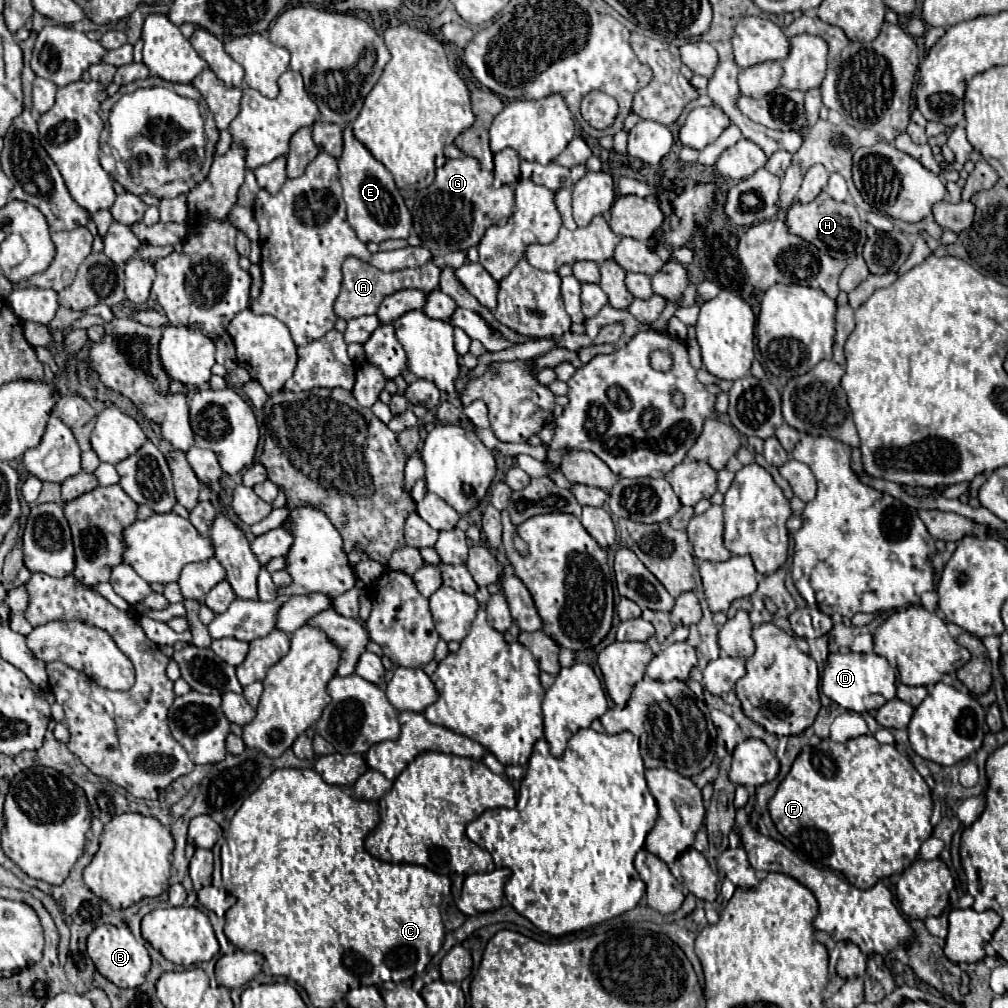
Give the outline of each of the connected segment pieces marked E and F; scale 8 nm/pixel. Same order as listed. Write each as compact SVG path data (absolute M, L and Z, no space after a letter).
M351 127L343 129L343 155L339 157L339 171L341 171L341 185L343 185L343 199L347 205L347 221L353 227L355 235L363 243L381 243L387 239L407 239L413 227L411 213L405 207L405 201L395 187L393 175L385 169L383 163L373 159L371 151L355 139Z
M861 735L845 743L823 739L815 747L803 747L791 771L769 801L769 813L777 831L789 839L795 853L815 865L845 875L857 889L869 889L879 879L905 871L919 857L919 847L931 837L931 789L913 769L913 763L893 745L881 745L873 735Z

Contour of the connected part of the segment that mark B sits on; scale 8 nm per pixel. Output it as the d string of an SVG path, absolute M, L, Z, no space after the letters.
M99 925L91 931L87 937L86 955L95 963L97 971L107 977L117 987L137 987L145 981L145 975L151 967L151 957L147 953L147 947L139 943L133 933L127 927L115 927L115 925Z

